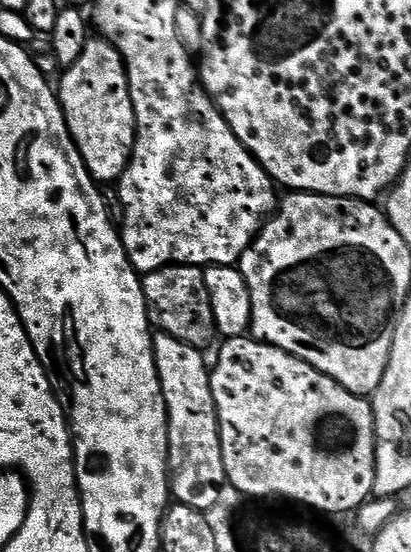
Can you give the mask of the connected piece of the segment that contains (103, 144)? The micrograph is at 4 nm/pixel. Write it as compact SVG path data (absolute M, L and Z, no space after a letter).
M96 35L88 40L86 47L82 47L82 55L78 55L78 63L67 66L63 70L64 78L58 81L58 96L60 106L66 119L66 127L90 171L90 175L97 183L116 183L126 171L132 161L136 147L136 112L134 103L130 99L130 83L124 60L114 46Z

